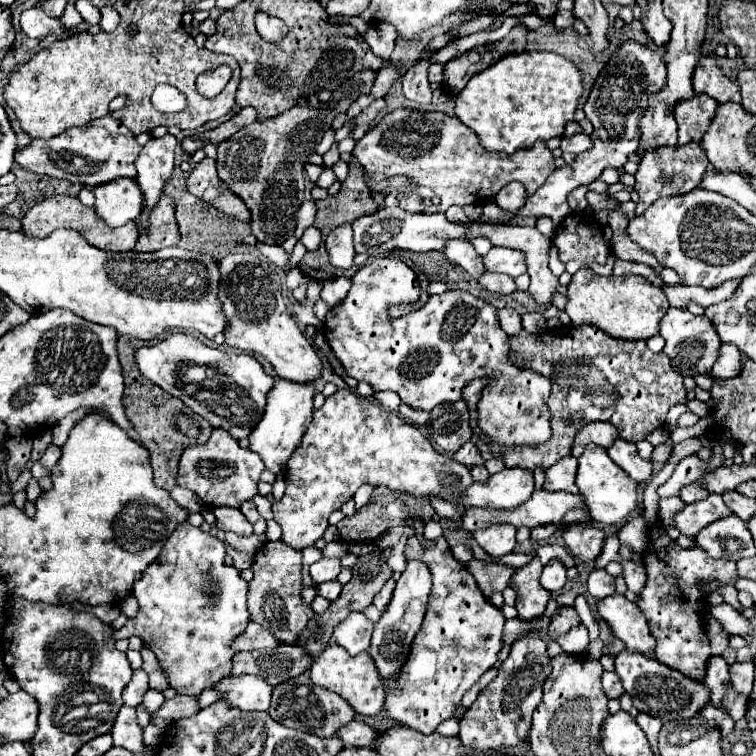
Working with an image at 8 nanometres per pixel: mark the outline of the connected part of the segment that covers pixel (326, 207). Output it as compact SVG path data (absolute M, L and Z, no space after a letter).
M350 164L348 178L342 182L342 190L336 196L318 200L318 214L314 226L328 236L330 230L354 222L360 216L378 212L378 204L368 196L368 186L364 184L362 166Z

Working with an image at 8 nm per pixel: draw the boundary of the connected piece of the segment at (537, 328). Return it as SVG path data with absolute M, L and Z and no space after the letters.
M530 312L522 316L522 326L526 332L542 332L546 330L546 318L540 312Z

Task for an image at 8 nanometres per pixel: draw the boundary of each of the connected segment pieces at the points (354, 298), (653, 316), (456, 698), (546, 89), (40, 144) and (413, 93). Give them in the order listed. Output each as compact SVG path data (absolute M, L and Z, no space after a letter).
M376 258L356 272L348 296L324 320L324 336L346 374L368 382L374 392L392 390L400 396L402 404L426 412L438 404L456 402L470 380L488 376L490 386L478 402L482 432L502 446L546 442L550 438L546 402L552 382L508 362L510 338L500 328L498 310L468 292L446 290L408 316L388 316L392 304L416 302L418 288L414 270L396 258Z
M580 268L566 292L566 314L572 324L594 324L606 334L622 340L648 340L658 334L658 322L668 310L668 300L662 288L642 276L598 276L588 268Z
M410 536L406 542L406 556L408 560L428 564L432 592L422 628L414 638L410 656L402 666L398 680L386 682L384 710L402 726L430 734L440 722L454 716L462 696L496 664L496 654L504 646L502 628L506 618L502 610L490 604L480 592L468 568L452 556L444 536L436 538L434 546L424 546L418 536Z
M520 52L508 54L494 66L472 76L456 96L456 116L472 128L486 150L514 154L536 140L564 136L564 126L574 120L582 80L578 68L560 54Z
M102 116L86 126L70 128L68 132L50 140L32 140L24 150L16 152L16 162L36 174L64 178L82 186L98 186L116 178L134 178L134 162L140 150L142 146L136 142L132 132L120 124L120 120L114 116Z
M428 52L422 60L418 60L418 64L414 64L402 78L404 96L418 104L430 104L430 100L432 100L430 82L426 78L428 66L430 66L430 56L432 56L432 52Z

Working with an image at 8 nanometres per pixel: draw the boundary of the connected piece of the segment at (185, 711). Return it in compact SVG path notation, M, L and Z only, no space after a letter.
M178 694L172 700L166 700L154 716L162 716L166 720L180 720L180 718L194 716L198 710L200 710L200 706L194 696L180 696Z

